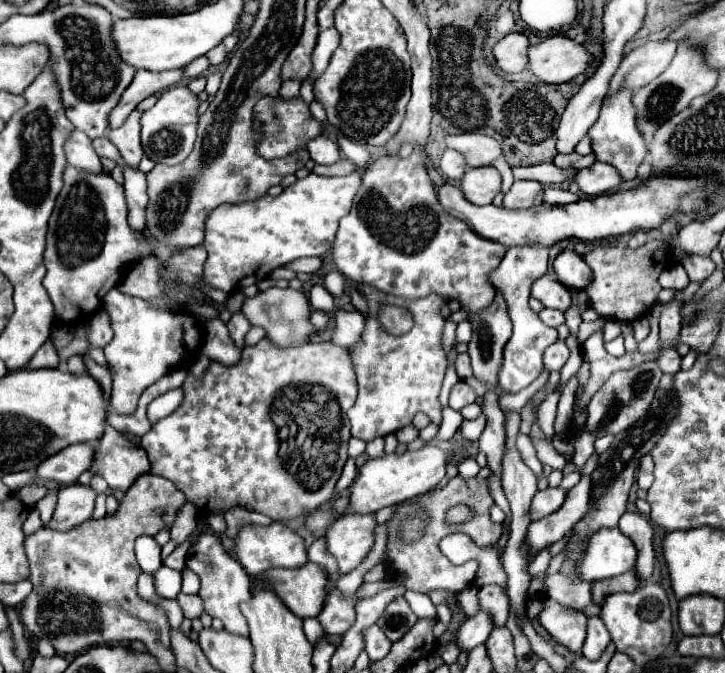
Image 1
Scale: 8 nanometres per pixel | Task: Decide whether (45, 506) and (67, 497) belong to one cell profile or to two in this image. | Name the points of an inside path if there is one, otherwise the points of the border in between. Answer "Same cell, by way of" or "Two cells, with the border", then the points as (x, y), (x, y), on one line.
Two cells, with the border (47, 526), (47, 524), (51, 521), (52, 515), (54, 514), (54, 509), (56, 508), (57, 490)

